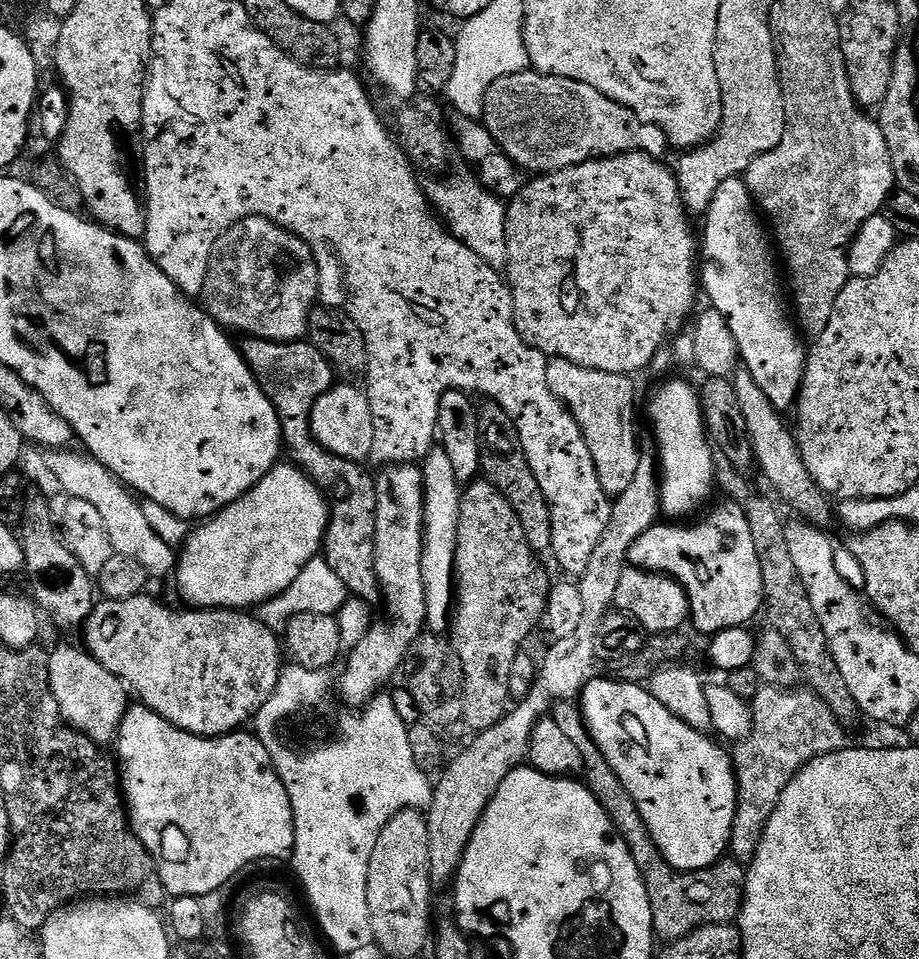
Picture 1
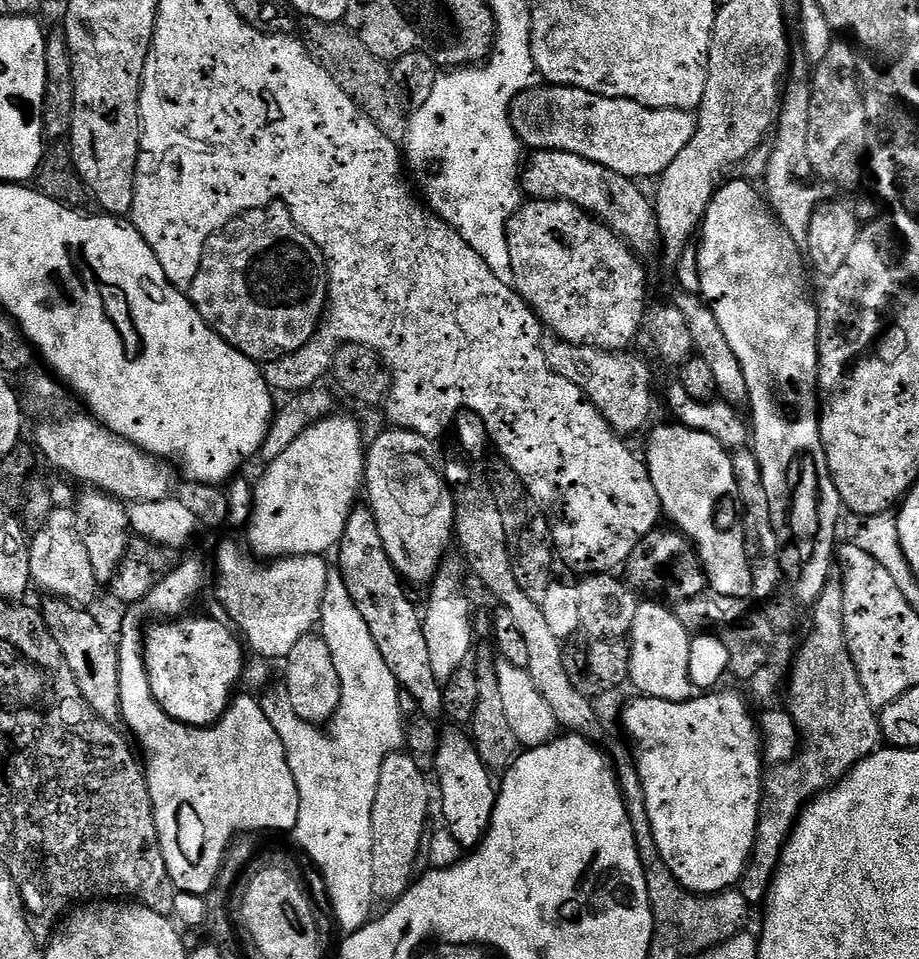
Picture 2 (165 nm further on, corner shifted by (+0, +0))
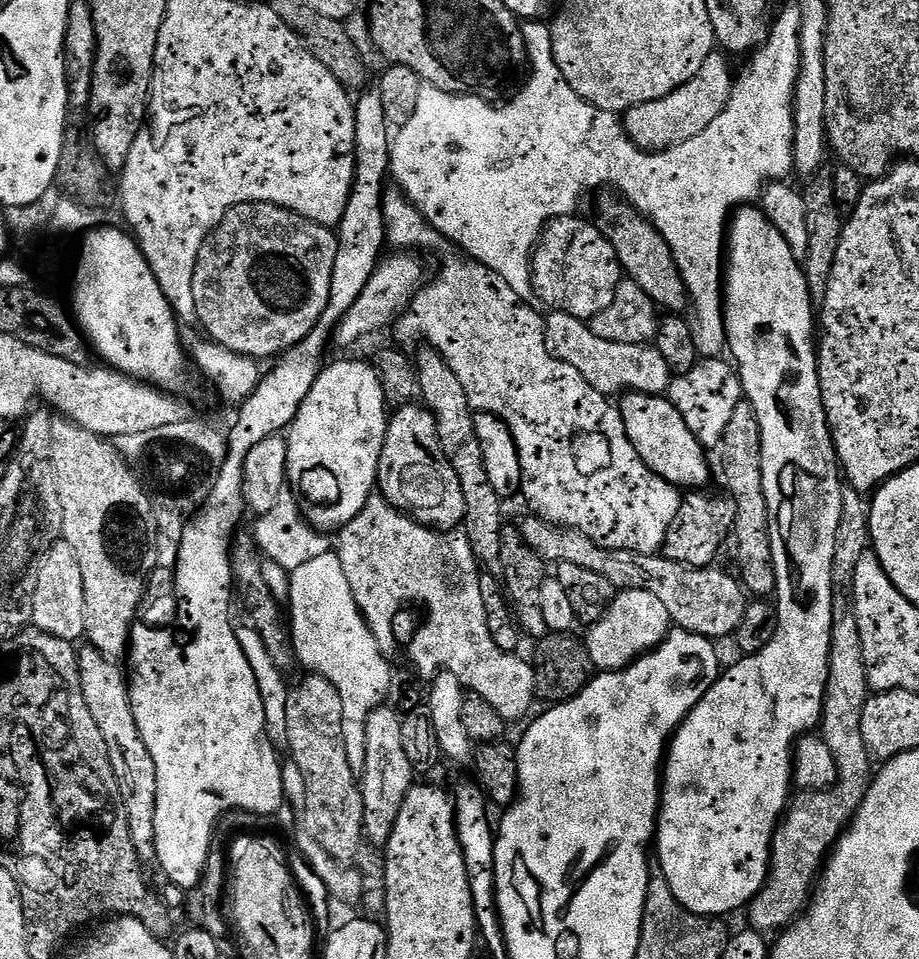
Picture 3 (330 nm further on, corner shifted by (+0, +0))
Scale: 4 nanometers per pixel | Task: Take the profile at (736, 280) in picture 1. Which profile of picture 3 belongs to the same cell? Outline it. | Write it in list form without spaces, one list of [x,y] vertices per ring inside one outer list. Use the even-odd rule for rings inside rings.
[[[744,206],[744,207],[741,207],[741,208],[740,208],[740,209],[739,209],[739,211],[737,211],[737,212],[736,212],[736,213],[735,213],[735,215],[733,215],[733,216],[732,216],[732,217],[731,217],[731,220],[730,220],[730,223],[729,223],[729,226],[728,226],[728,231],[727,231],[727,233],[726,233],[726,279],[725,279],[725,282],[724,282],[724,325],[725,325],[725,326],[726,326],[726,334],[727,334],[727,335],[728,335],[728,347],[727,347],[727,351],[728,351],[728,352],[729,352],[729,353],[731,353],[731,352],[732,352],[732,356],[733,356],[733,357],[732,357],[732,356],[731,356],[731,359],[732,359],[732,360],[733,360],[733,361],[734,361],[734,367],[735,367],[735,369],[736,369],[736,371],[737,371],[737,372],[739,372],[739,373],[740,373],[740,387],[741,387],[741,389],[742,389],[742,392],[743,392],[743,395],[744,395],[744,396],[745,396],[745,397],[746,397],[746,400],[747,400],[747,403],[750,403],[750,404],[752,404],[752,405],[753,405],[753,406],[754,406],[754,410],[755,410],[755,411],[756,411],[756,413],[757,413],[757,414],[758,414],[758,426],[759,426],[759,427],[760,427],[760,429],[761,429],[761,430],[762,430],[762,486],[763,486],[763,487],[764,487],[764,493],[765,493],[765,494],[766,494],[766,506],[767,506],[767,507],[768,507],[768,514],[769,514],[769,517],[770,517],[770,530],[771,530],[771,531],[772,531],[772,557],[773,557],[773,558],[774,558],[774,574],[775,574],[775,575],[776,575],[776,591],[775,591],[775,593],[774,593],[774,603],[775,603],[775,605],[776,605],[776,613],[777,613],[777,614],[778,614],[778,630],[777,630],[777,631],[776,631],[776,633],[775,633],[775,634],[774,634],[774,638],[773,638],[773,639],[772,639],[772,641],[771,641],[771,642],[770,642],[770,646],[766,646],[766,650],[758,650],[758,654],[754,654],[754,655],[753,655],[753,656],[744,656],[744,657],[743,657],[743,658],[740,658],[740,661],[738,661],[738,662],[737,662],[737,664],[732,664],[732,665],[730,665],[730,666],[729,666],[729,668],[728,668],[728,665],[727,665],[727,667],[725,667],[725,668],[724,668],[724,669],[723,669],[723,672],[722,672],[722,675],[721,675],[721,677],[720,677],[720,679],[718,679],[718,680],[716,680],[716,681],[715,681],[715,682],[714,682],[714,686],[710,686],[710,690],[709,690],[709,691],[708,691],[708,693],[707,693],[707,694],[706,694],[706,695],[704,695],[704,696],[703,696],[703,697],[702,697],[702,699],[701,699],[701,700],[700,700],[700,701],[699,701],[699,702],[698,702],[698,706],[694,706],[694,710],[690,710],[690,714],[689,714],[689,715],[688,715],[688,717],[687,717],[687,718],[685,718],[685,720],[684,720],[684,721],[682,721],[682,723],[681,723],[681,724],[680,724],[680,726],[679,726],[679,728],[677,728],[677,729],[676,729],[676,733],[674,733],[674,735],[673,735],[673,736],[672,736],[672,739],[671,739],[671,741],[670,741],[670,743],[669,743],[669,745],[668,745],[668,747],[667,747],[667,749],[666,749],[666,759],[665,759],[665,761],[664,761],[664,763],[663,763],[663,765],[662,765],[662,787],[661,787],[661,790],[660,790],[660,810],[659,810],[659,813],[658,813],[658,815],[657,815],[657,818],[656,818],[656,834],[655,834],[655,837],[654,837],[654,852],[655,852],[655,848],[656,848],[656,852],[657,852],[657,854],[658,854],[658,855],[660,855],[660,864],[658,864],[658,871],[660,871],[660,873],[662,873],[662,875],[664,875],[664,877],[665,877],[665,878],[666,878],[666,882],[667,882],[667,883],[668,883],[668,885],[669,885],[669,886],[670,886],[670,890],[671,890],[671,891],[672,891],[672,893],[673,893],[673,894],[674,894],[674,898],[675,898],[675,899],[676,899],[676,900],[677,900],[677,901],[678,901],[678,902],[679,902],[679,903],[680,903],[680,905],[681,905],[681,906],[683,906],[683,907],[684,907],[684,908],[685,908],[685,909],[686,909],[686,910],[687,910],[687,911],[688,911],[688,912],[693,912],[693,913],[694,913],[694,914],[698,914],[698,915],[699,915],[699,916],[715,916],[715,917],[717,917],[717,918],[728,918],[728,915],[730,915],[730,914],[731,914],[731,912],[736,912],[736,911],[738,911],[738,910],[739,910],[739,908],[740,908],[740,911],[741,911],[741,909],[743,909],[743,908],[744,908],[744,907],[745,907],[745,906],[747,906],[747,904],[748,904],[748,903],[750,903],[750,902],[751,902],[751,900],[753,900],[753,898],[755,898],[755,897],[756,897],[756,895],[757,895],[757,894],[758,894],[758,890],[762,890],[762,886],[763,886],[763,885],[764,885],[764,883],[765,883],[765,882],[766,882],[766,878],[767,878],[767,877],[768,877],[768,866],[769,866],[769,864],[771,864],[771,863],[772,863],[772,836],[773,836],[773,835],[774,835],[774,833],[776,833],[776,826],[777,826],[777,824],[779,824],[779,823],[780,823],[780,821],[781,821],[781,819],[782,819],[782,817],[783,817],[783,815],[784,815],[784,813],[785,813],[785,811],[786,811],[786,809],[787,809],[787,807],[788,807],[788,805],[789,805],[789,803],[790,803],[790,797],[791,797],[791,796],[792,796],[792,795],[793,795],[793,792],[794,792],[794,781],[793,781],[793,779],[792,779],[792,762],[793,762],[793,759],[794,759],[794,745],[795,745],[795,743],[796,743],[796,741],[797,741],[797,740],[799,740],[799,739],[800,739],[800,737],[801,737],[801,736],[803,736],[803,735],[805,735],[805,734],[808,734],[808,733],[811,733],[811,732],[812,732],[812,731],[813,731],[813,729],[815,729],[815,728],[816,728],[816,727],[817,727],[817,725],[819,725],[819,723],[820,723],[820,718],[821,718],[821,716],[823,716],[823,714],[824,714],[824,688],[825,688],[825,686],[826,686],[826,685],[827,685],[827,684],[828,684],[828,663],[829,663],[829,662],[830,662],[830,642],[831,642],[831,641],[832,641],[832,593],[833,593],[833,591],[834,591],[834,585],[833,585],[833,582],[832,582],[832,567],[833,567],[833,566],[834,566],[834,546],[835,546],[835,545],[836,545],[836,535],[837,535],[837,534],[838,534],[838,526],[839,526],[839,525],[840,525],[840,518],[841,518],[841,516],[842,516],[842,506],[843,506],[843,505],[844,505],[844,494],[845,494],[845,491],[846,491],[846,484],[845,484],[845,481],[844,481],[844,480],[843,480],[843,479],[842,479],[842,469],[841,469],[841,467],[840,467],[840,461],[839,461],[839,460],[837,460],[837,458],[836,458],[836,448],[835,448],[835,446],[833,446],[833,445],[832,445],[832,432],[831,432],[831,430],[829,430],[829,429],[828,429],[828,419],[827,419],[827,418],[826,418],[826,410],[825,410],[825,409],[824,409],[824,403],[823,403],[823,402],[822,402],[822,394],[821,394],[821,393],[820,393],[820,365],[819,365],[819,363],[818,363],[818,344],[817,344],[817,341],[816,341],[816,340],[815,340],[815,339],[814,339],[814,333],[815,333],[815,332],[816,332],[816,331],[817,331],[817,328],[818,328],[818,324],[817,324],[817,321],[816,321],[816,320],[815,320],[815,319],[814,319],[814,312],[813,312],[813,316],[812,316],[812,307],[814,307],[814,301],[813,301],[813,298],[812,298],[812,295],[811,295],[811,294],[810,294],[810,290],[809,290],[809,289],[808,289],[808,283],[807,283],[807,282],[806,282],[806,274],[805,274],[805,273],[804,273],[804,265],[803,265],[803,263],[801,263],[801,261],[799,261],[799,260],[797,260],[797,258],[796,258],[796,255],[795,255],[795,254],[794,254],[794,250],[790,250],[790,242],[786,242],[786,238],[782,238],[782,234],[778,234],[778,226],[774,226],[774,222],[770,222],[770,218],[769,218],[769,217],[768,217],[768,215],[766,215],[766,214],[765,214],[765,213],[764,213],[764,211],[763,211],[763,210],[761,210],[761,209],[760,209],[760,208],[759,208],[759,207],[756,207],[756,206]]]

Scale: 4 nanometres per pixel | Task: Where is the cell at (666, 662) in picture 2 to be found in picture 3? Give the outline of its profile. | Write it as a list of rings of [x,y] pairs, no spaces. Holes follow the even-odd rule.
[[[633,588],[617,591],[604,617],[587,629],[586,645],[594,668],[600,672],[619,672],[627,668],[639,656],[657,648],[672,627],[666,606],[662,606],[662,601],[654,598],[654,594]]]

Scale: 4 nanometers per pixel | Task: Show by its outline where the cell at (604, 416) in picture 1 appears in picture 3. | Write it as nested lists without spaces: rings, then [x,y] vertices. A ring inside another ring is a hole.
[[[549,311],[544,321],[544,341],[550,355],[574,366],[574,370],[594,386],[594,390],[609,398],[630,392],[664,394],[672,380],[674,384],[674,374],[670,366],[666,366],[666,358],[662,358],[652,344],[606,342],[606,338],[598,338],[591,326],[574,318],[574,314]]]

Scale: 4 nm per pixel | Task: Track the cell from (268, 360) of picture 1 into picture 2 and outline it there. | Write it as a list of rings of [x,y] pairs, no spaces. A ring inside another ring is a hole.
[[[353,508],[338,545],[339,552],[338,573],[345,580],[346,589],[350,590],[350,598],[365,619],[386,666],[400,686],[415,698],[420,710],[419,715],[425,720],[437,723],[444,716],[444,693],[441,683],[434,678],[434,670],[431,669],[423,619],[419,609],[416,610],[408,598],[404,590],[405,581],[390,562],[386,546],[382,546],[382,534],[378,534],[378,522],[371,508]]]

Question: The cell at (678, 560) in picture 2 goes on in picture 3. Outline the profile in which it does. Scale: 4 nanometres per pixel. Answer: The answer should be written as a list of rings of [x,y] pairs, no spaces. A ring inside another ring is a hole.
[[[692,490],[681,499],[678,514],[674,514],[670,530],[666,530],[662,549],[662,555],[666,559],[701,570],[711,569],[715,565],[712,563],[715,562],[724,539],[729,539],[730,530],[734,526],[736,503],[727,494],[716,497],[707,496],[708,494],[704,490]]]

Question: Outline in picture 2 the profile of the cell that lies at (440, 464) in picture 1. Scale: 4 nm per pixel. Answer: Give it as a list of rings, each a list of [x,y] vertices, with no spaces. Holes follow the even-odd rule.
[[[445,559],[441,564],[435,580],[430,585],[432,593],[428,596],[428,609],[424,608],[422,612],[423,630],[427,649],[430,650],[431,669],[434,670],[434,678],[439,682],[447,682],[459,668],[465,667],[472,648],[470,608],[463,590],[460,589],[461,561],[452,559]]]

